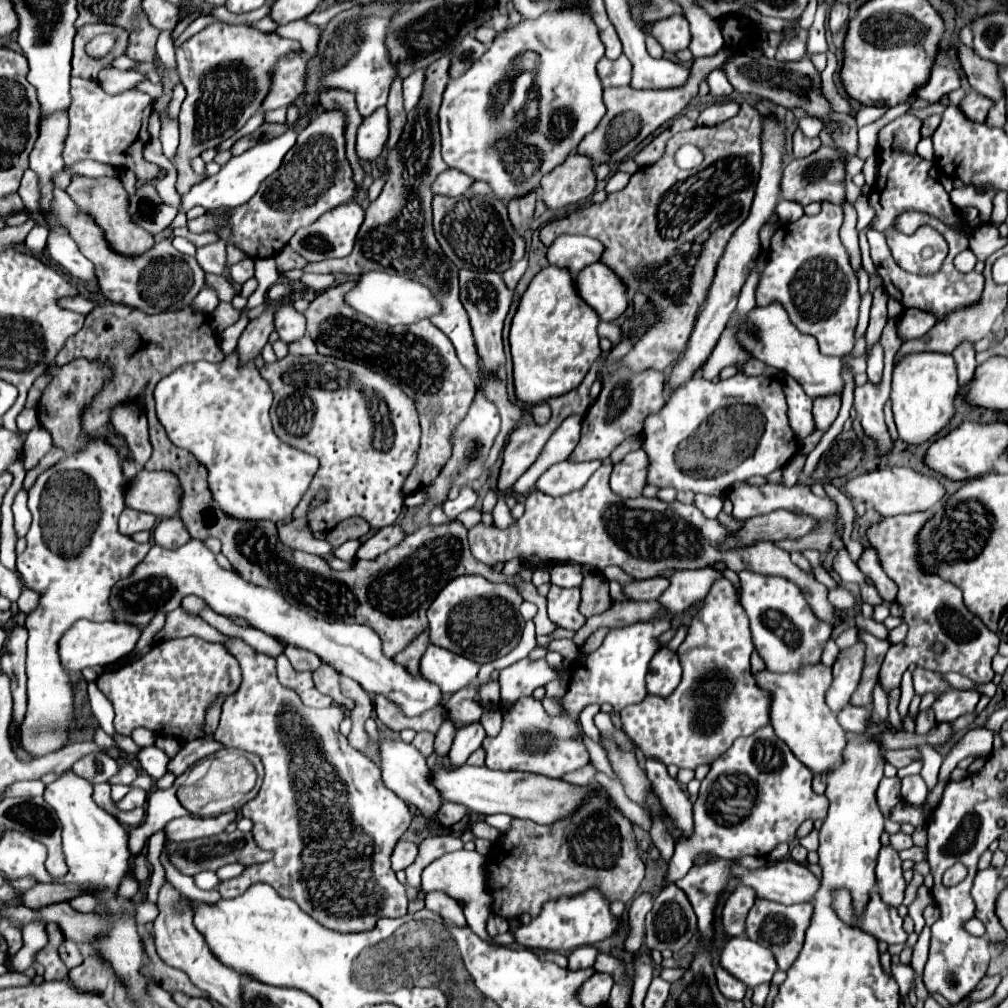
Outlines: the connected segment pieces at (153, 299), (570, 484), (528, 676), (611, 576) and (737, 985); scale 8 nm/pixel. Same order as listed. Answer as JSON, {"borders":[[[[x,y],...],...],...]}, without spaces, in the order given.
{"borders":[[[[60,188],[54,190],[54,212],[48,222],[52,226],[60,224],[74,236],[80,252],[96,266],[96,278],[102,294],[116,304],[126,304],[146,314],[158,314],[164,310],[182,310],[188,308],[194,296],[204,288],[204,270],[198,266],[196,258],[178,252],[170,240],[158,242],[144,256],[136,258],[118,256],[106,244],[98,224],[94,224],[90,216],[86,216],[80,208],[76,208],[74,200]]],[[[592,460],[592,462],[560,462],[550,466],[536,482],[536,488],[550,494],[550,496],[562,496],[574,490],[580,490],[588,478],[592,476],[594,470],[598,470],[602,466],[600,460]]],[[[524,658],[524,660],[520,660],[520,662],[504,668],[504,670],[500,670],[500,680],[498,680],[500,682],[500,712],[506,714],[506,710],[508,710],[510,704],[514,704],[516,700],[520,700],[522,696],[530,696],[538,686],[546,686],[548,682],[558,680],[560,676],[562,676],[562,672],[554,670],[546,660],[532,662],[528,658]]],[[[609,566],[605,568],[604,572],[602,573],[604,574],[604,578],[606,578],[606,580],[616,580],[621,584],[622,587],[635,581],[633,577],[629,576],[625,571],[617,566]]],[[[720,966],[714,968],[720,992],[722,992],[726,998],[730,998],[730,1000],[742,1000],[744,994],[746,994],[746,984],[740,982],[740,980],[736,980],[734,976],[730,976],[724,968],[720,968]]]]}

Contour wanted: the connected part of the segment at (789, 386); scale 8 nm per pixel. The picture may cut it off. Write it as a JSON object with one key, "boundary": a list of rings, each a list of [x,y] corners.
{"boundary":[[[786,376],[784,380],[786,380],[784,394],[788,400],[790,426],[796,432],[796,436],[802,440],[816,430],[814,418],[812,418],[812,398],[806,396],[806,392],[802,392],[802,386],[794,378]]]}

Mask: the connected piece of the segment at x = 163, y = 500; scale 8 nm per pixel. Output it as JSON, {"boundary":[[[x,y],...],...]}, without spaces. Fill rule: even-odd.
{"boundary":[[[140,470],[126,486],[126,506],[138,512],[150,512],[156,518],[178,514],[180,482],[172,472]]]}

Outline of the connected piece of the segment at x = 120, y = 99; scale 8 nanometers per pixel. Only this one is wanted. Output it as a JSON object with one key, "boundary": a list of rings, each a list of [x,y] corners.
{"boundary":[[[72,78],[72,106],[68,110],[70,126],[64,140],[62,158],[66,166],[82,160],[94,160],[116,168],[130,168],[140,182],[152,182],[160,178],[160,168],[146,162],[142,156],[144,146],[150,140],[148,118],[152,114],[154,100],[140,90],[126,90],[116,96],[108,96],[94,80]]]}

